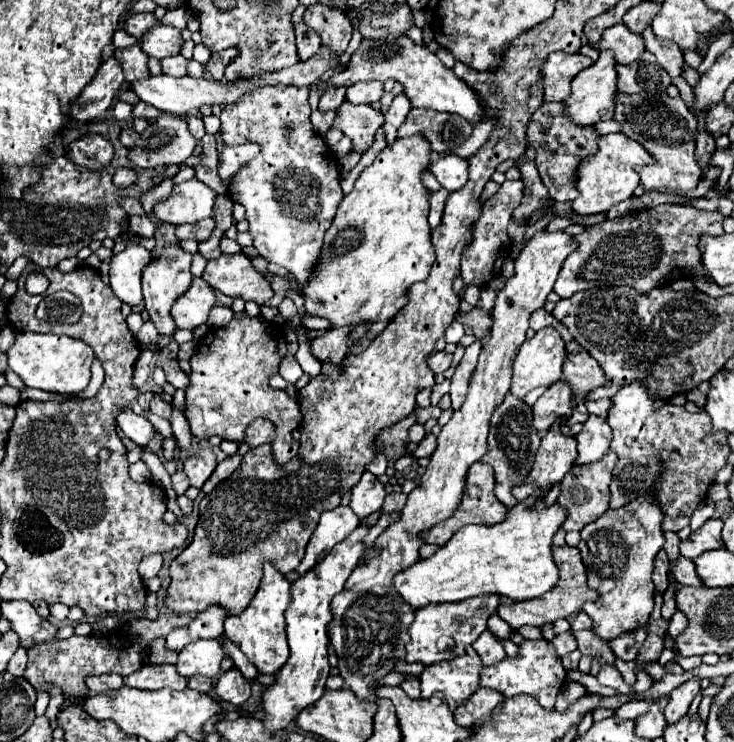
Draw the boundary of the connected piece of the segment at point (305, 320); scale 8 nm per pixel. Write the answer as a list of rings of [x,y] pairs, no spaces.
[[[302,317],[302,325],[308,331],[308,338],[313,340],[313,330],[325,330],[329,326],[329,322],[319,317]]]

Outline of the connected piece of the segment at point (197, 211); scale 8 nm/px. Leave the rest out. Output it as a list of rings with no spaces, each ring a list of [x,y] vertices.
[[[198,178],[180,182],[172,188],[168,200],[154,206],[154,214],[168,224],[194,224],[214,216],[216,192]]]

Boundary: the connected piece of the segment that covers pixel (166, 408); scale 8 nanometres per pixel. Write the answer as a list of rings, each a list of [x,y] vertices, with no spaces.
[[[156,394],[154,400],[150,402],[150,412],[152,412],[152,414],[158,414],[160,418],[170,420],[170,416],[172,416],[172,404],[166,402],[166,400],[162,400],[160,394]]]

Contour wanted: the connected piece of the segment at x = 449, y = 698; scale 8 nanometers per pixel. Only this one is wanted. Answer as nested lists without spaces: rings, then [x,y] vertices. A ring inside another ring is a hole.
[[[466,646],[464,656],[456,656],[448,662],[430,664],[420,674],[422,698],[430,698],[434,692],[442,692],[448,706],[456,710],[480,688],[480,670],[482,660],[472,646]]]

